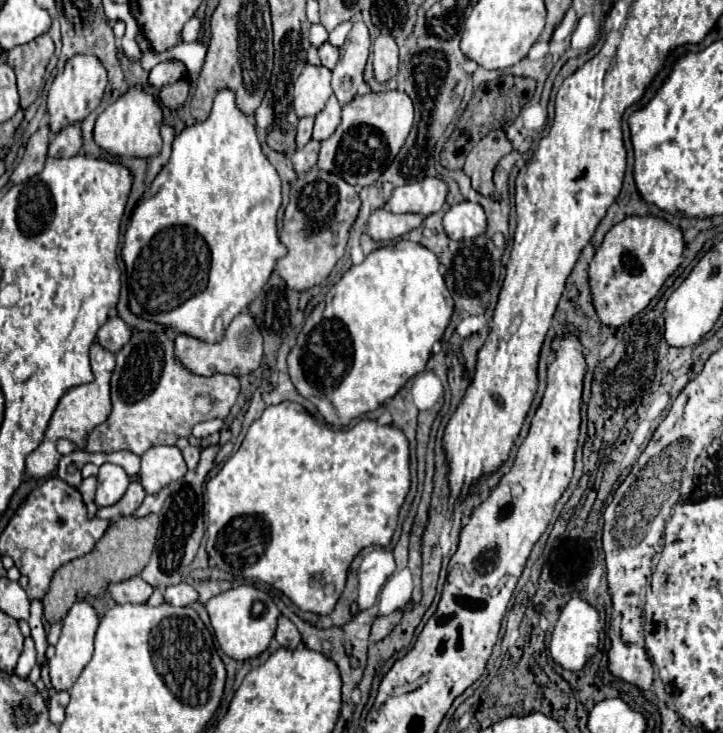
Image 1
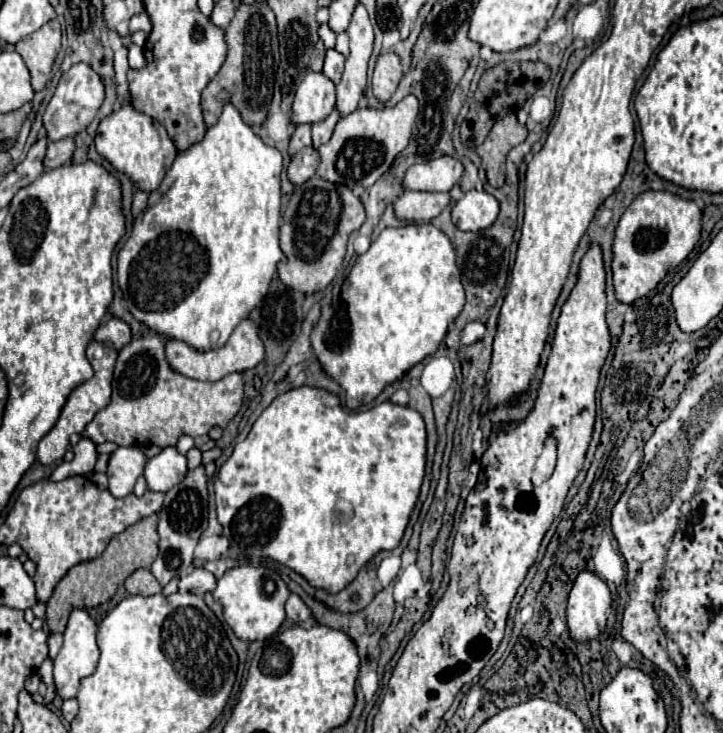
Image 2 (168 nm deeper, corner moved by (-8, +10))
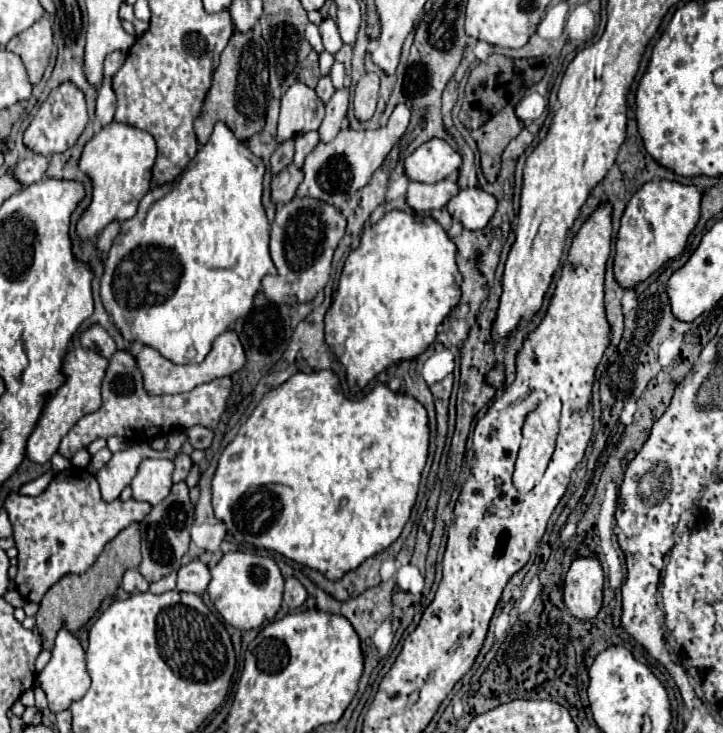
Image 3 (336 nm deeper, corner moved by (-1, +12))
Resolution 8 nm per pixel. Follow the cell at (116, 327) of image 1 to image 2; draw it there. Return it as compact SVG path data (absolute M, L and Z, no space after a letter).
M111 318L107 324L103 324L103 326L97 328L97 332L95 332L93 338L97 342L103 342L103 344L115 348L115 350L121 350L123 346L129 344L131 330L129 330L129 326L123 320Z

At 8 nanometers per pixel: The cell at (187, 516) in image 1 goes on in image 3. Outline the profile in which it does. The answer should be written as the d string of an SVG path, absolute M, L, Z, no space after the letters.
M186 482L174 484L170 494L152 508L148 514L148 520L144 520L142 526L142 564L140 574L148 582L158 582L160 578L168 576L170 572L178 570L182 566L182 558L188 552L190 544L190 528L194 524L194 506L190 502L190 488Z

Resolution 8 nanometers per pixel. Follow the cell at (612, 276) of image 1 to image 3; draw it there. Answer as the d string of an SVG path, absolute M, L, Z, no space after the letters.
M670 180L646 182L626 204L616 238L614 276L616 282L630 290L662 268L664 262L684 252L690 232L700 218L700 192L696 186L684 186Z

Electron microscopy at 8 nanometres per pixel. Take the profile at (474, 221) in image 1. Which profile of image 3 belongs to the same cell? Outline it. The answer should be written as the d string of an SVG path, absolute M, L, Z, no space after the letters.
M464 188L448 202L448 212L466 230L482 230L496 212L496 198L482 188Z

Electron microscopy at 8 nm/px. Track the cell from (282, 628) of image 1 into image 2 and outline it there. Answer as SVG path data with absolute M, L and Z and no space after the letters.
M291 592L285 610L287 610L287 618L289 618L293 624L303 624L303 622L311 616L311 610L307 608L307 604L305 604L295 592Z

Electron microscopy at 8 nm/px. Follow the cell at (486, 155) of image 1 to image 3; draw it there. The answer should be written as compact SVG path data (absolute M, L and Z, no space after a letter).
M502 108L494 118L490 118L484 126L472 132L472 138L478 144L482 158L482 172L488 182L494 182L500 172L500 156L510 140L514 140L524 124L516 118L514 108Z

